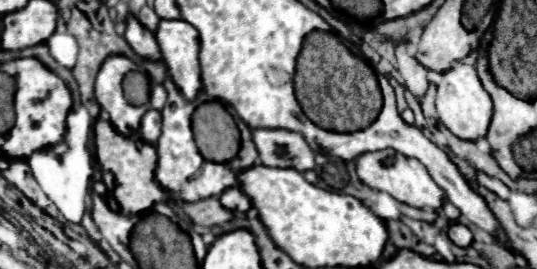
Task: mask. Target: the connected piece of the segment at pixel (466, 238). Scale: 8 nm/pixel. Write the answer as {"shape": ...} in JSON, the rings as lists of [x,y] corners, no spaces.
{"shape":[[[452,224],[446,234],[448,234],[448,238],[450,238],[456,246],[468,248],[468,246],[472,244],[472,234],[470,234],[470,230],[468,230],[466,226],[462,226],[462,224]]]}

